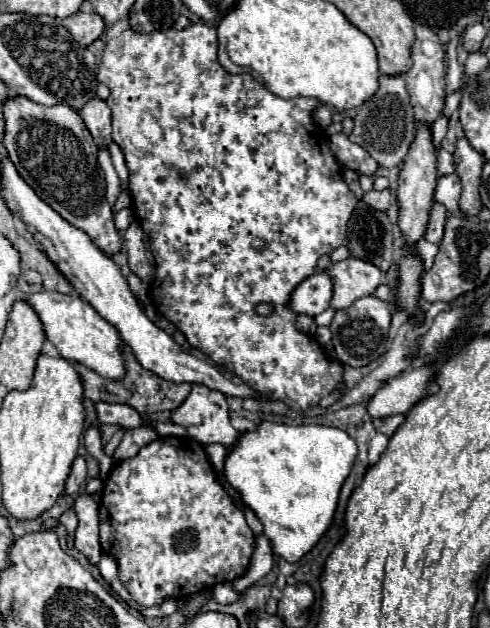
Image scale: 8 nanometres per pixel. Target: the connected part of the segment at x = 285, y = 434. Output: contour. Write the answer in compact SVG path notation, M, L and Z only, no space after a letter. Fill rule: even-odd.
M262 420L256 430L242 432L234 446L228 446L224 458L224 476L226 482L240 494L242 502L258 516L264 526L264 536L270 540L272 552L286 562L298 562L328 530L340 488L350 474L350 468L356 458L354 440L330 426L288 426L278 422Z

